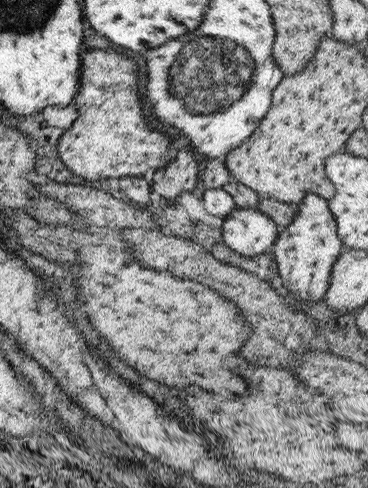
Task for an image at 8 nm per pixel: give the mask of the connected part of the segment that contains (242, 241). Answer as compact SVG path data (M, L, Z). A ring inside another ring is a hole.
M234 207L221 224L222 242L234 252L256 258L277 237L276 223L257 208Z

